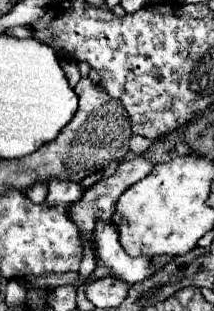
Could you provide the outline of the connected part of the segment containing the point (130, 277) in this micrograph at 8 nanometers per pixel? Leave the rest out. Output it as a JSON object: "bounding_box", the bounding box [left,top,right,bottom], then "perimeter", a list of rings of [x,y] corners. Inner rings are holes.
{"bounding_box":[96,223,154,285],"perimeter":[[[98,223],[96,251],[98,251],[98,263],[110,267],[116,273],[116,277],[124,279],[130,285],[154,273],[152,259],[144,259],[144,255],[142,257],[126,255],[126,251],[120,247],[114,223]]]}

